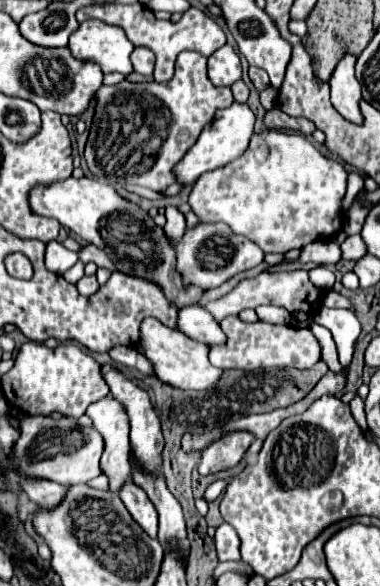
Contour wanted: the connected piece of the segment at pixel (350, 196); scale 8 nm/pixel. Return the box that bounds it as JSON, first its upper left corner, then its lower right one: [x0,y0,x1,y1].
[344,172,364,210]

